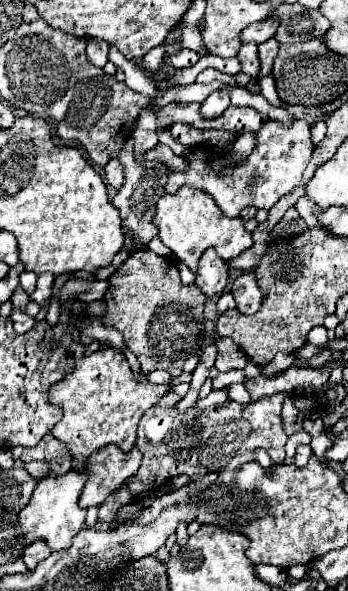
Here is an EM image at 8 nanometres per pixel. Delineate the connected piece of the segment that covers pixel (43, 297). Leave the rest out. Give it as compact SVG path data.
M44 273L38 276L36 290L30 296L32 301L35 301L40 305L40 312L36 316L37 322L45 319L50 295L52 294L52 285L56 277L57 276L52 273Z

